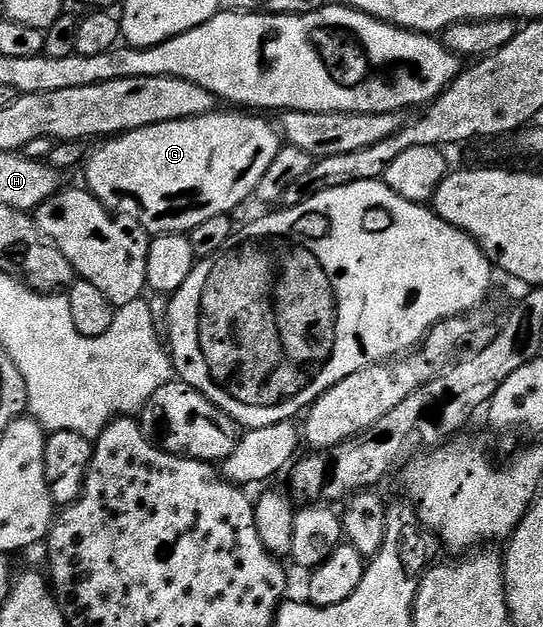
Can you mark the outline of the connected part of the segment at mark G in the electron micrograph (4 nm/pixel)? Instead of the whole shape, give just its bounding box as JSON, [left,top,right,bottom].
[84,111,280,235]

